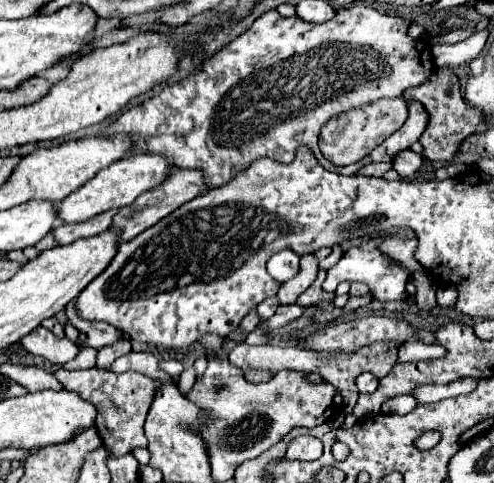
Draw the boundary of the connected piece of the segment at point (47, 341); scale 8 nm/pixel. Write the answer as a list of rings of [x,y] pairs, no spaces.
[[[43,326],[35,328],[21,340],[22,346],[35,356],[45,357],[51,364],[65,364],[76,357],[78,347],[68,338],[58,338]]]

